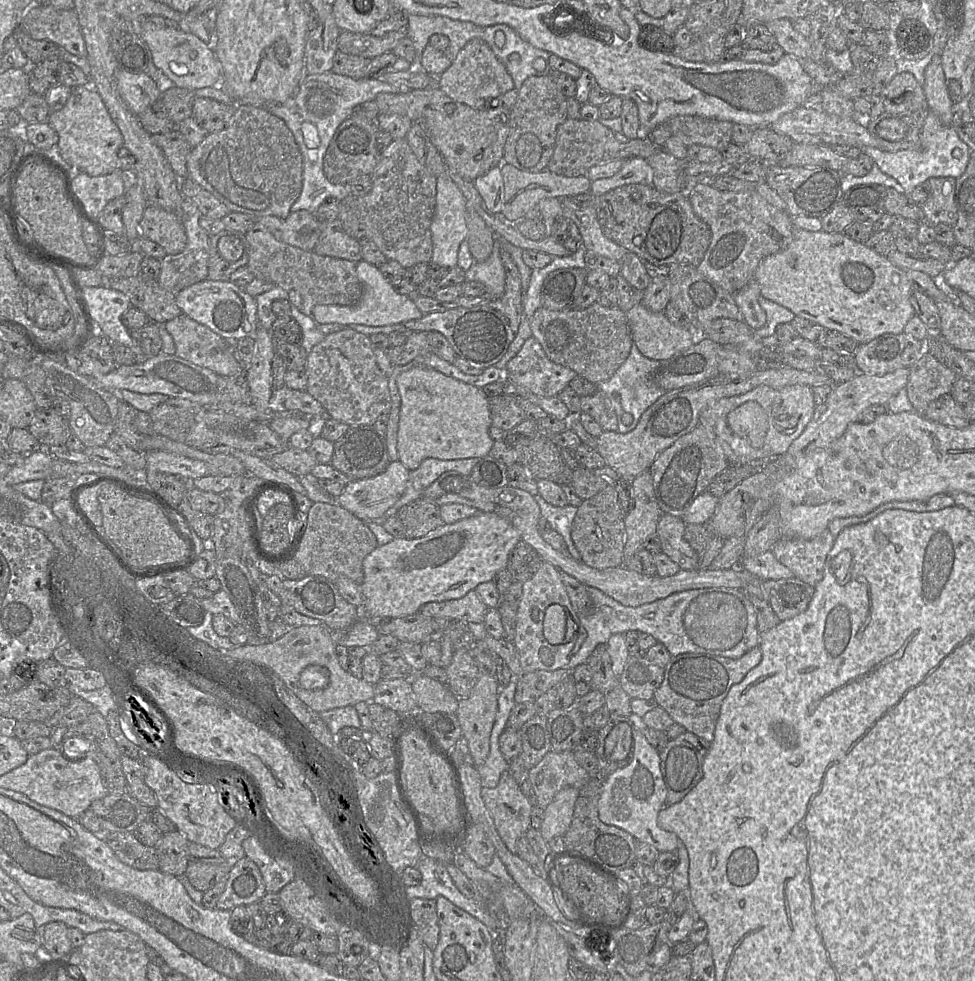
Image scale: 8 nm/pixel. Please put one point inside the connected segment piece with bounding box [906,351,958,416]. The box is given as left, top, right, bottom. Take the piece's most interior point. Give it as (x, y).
(928, 379)

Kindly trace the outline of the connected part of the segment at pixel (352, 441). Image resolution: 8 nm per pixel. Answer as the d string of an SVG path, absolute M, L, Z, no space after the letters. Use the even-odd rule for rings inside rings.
M373 426L349 427L347 432L334 444L330 464L351 478L362 479L384 472L390 463L385 437L379 435Z

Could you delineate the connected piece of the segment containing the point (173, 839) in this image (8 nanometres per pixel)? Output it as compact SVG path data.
M180 831L163 833L155 847L159 859L159 869L174 876L185 874L190 862L188 839Z

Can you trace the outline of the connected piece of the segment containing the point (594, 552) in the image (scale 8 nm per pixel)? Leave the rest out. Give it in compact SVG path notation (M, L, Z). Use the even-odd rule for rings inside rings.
M609 484L593 497L581 502L572 524L571 538L583 563L599 570L623 566L625 516L614 484Z

